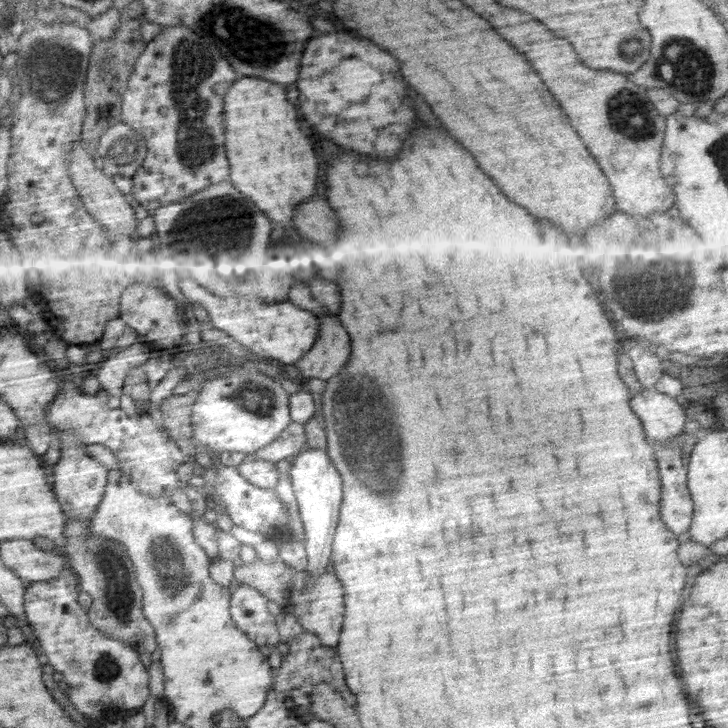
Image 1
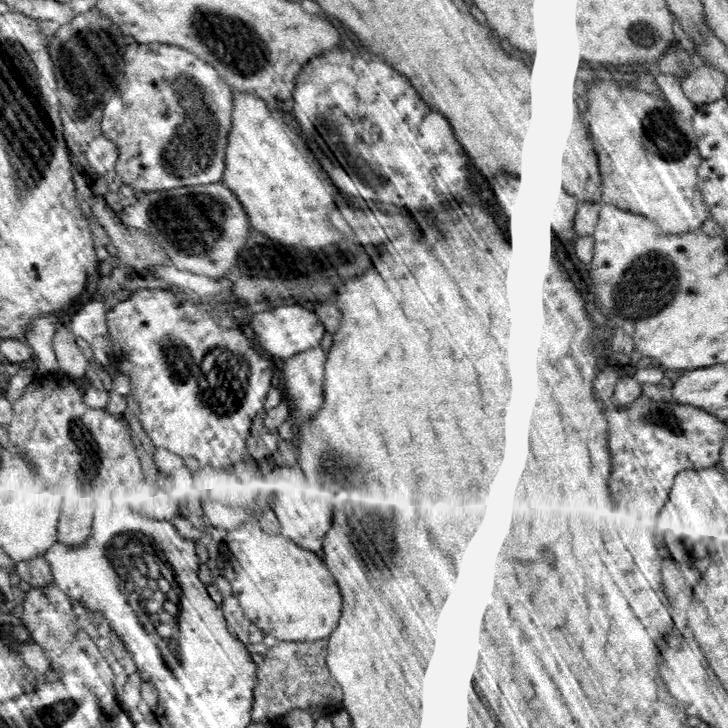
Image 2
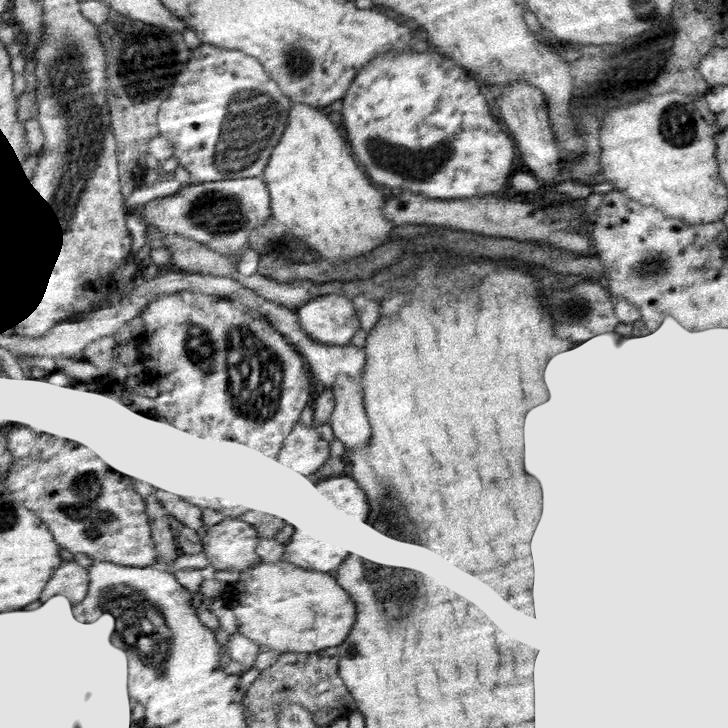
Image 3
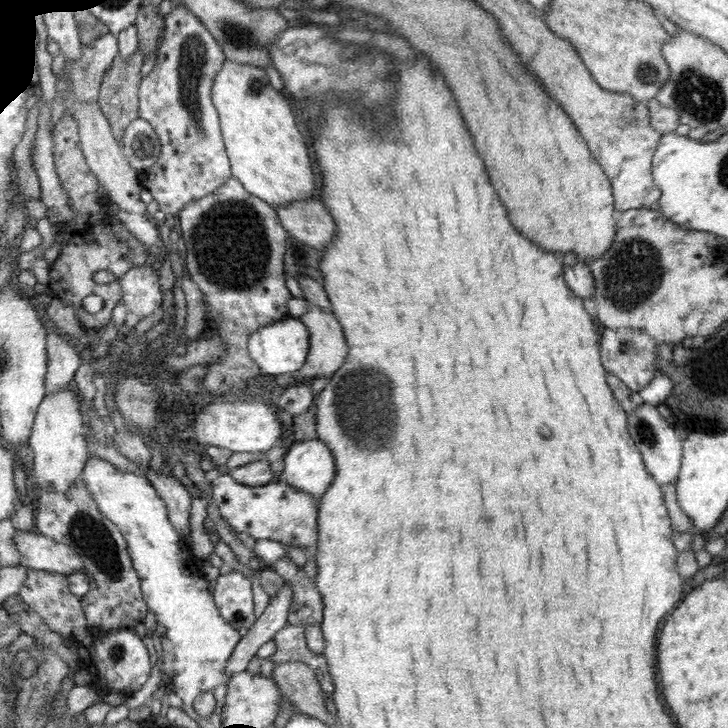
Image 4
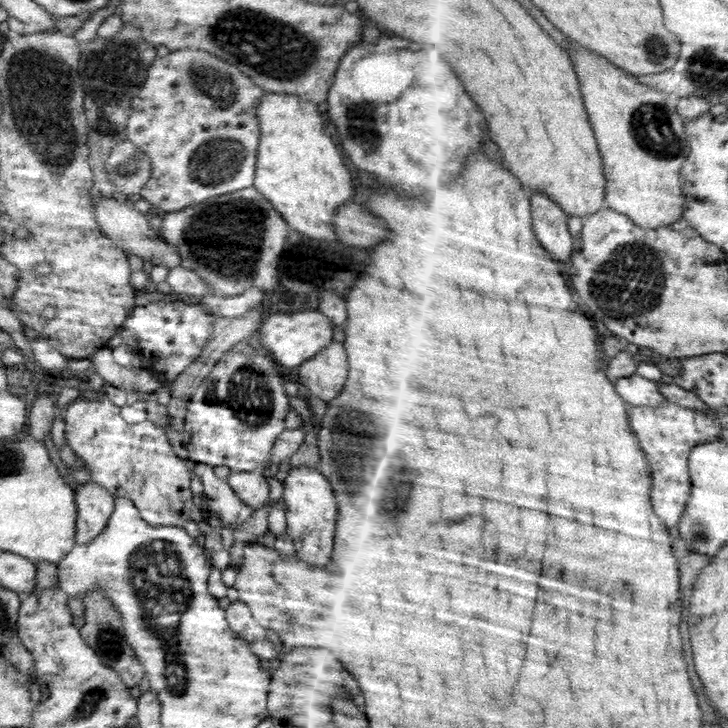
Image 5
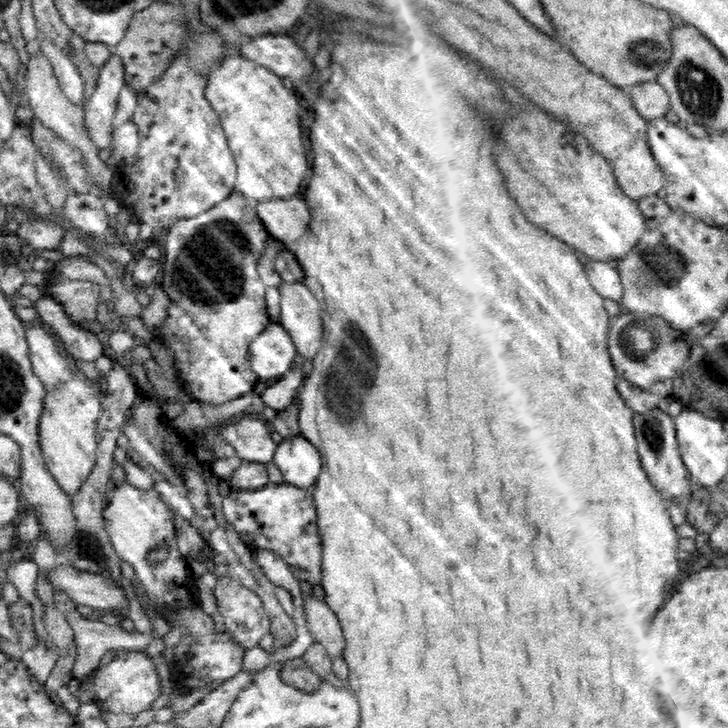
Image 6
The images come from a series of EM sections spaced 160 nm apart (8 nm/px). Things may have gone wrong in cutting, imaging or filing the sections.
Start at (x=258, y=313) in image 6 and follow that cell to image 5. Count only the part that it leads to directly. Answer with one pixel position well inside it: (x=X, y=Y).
(x=236, y=239)

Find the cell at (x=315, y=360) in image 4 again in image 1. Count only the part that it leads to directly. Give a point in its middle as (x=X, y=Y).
(x=334, y=351)

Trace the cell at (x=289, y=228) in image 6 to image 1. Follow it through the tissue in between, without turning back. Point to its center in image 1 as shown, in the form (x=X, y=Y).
(x=316, y=220)

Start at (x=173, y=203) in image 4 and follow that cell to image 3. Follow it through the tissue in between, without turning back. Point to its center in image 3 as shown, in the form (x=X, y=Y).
(x=228, y=117)

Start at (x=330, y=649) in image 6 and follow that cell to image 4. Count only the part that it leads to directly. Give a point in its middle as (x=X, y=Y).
(x=307, y=611)

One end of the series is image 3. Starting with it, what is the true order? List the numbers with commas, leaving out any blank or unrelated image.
3, 2, 5, 1, 4, 6

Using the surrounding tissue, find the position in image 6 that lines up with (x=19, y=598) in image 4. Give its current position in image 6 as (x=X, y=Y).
(x=12, y=619)

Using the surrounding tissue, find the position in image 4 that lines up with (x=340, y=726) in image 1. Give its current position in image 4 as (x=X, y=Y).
(x=316, y=718)

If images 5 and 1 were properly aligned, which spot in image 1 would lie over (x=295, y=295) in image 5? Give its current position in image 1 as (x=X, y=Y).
(x=300, y=293)

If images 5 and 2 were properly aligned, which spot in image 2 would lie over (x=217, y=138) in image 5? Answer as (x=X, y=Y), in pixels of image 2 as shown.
(x=180, y=127)

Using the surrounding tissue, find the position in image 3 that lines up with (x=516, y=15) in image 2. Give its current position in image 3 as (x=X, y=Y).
(x=559, y=0)

